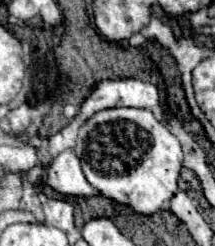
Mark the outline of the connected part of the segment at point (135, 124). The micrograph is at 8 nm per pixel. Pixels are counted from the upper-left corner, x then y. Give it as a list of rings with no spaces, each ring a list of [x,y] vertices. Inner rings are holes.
[[[113,107],[95,113],[79,129],[75,153],[87,181],[103,197],[129,205],[141,215],[157,213],[177,191],[183,161],[181,145],[147,109]]]

